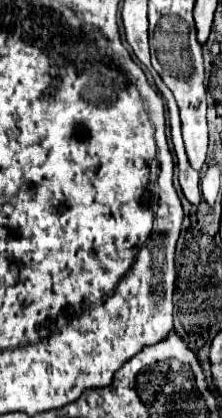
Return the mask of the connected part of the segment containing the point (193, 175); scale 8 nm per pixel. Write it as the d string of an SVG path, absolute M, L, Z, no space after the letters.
M185 161L177 163L179 167L179 185L183 189L183 195L187 197L187 201L191 205L199 205L201 203L201 187L199 187L199 173Z

